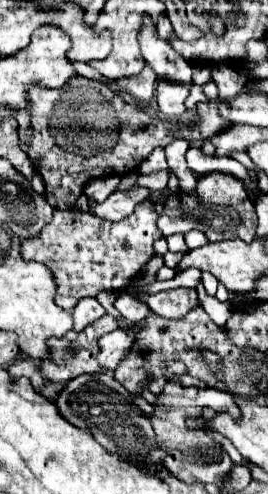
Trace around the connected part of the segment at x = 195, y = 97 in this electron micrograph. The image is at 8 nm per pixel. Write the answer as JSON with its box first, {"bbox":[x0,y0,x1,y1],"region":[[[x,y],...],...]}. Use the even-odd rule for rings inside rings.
{"bbox":[185,86,207,110],"region":[[[191,86],[191,92],[189,92],[189,98],[187,98],[185,106],[187,106],[187,110],[193,110],[197,102],[205,102],[205,100],[207,100],[207,96],[203,94],[203,88],[201,86]]]}

